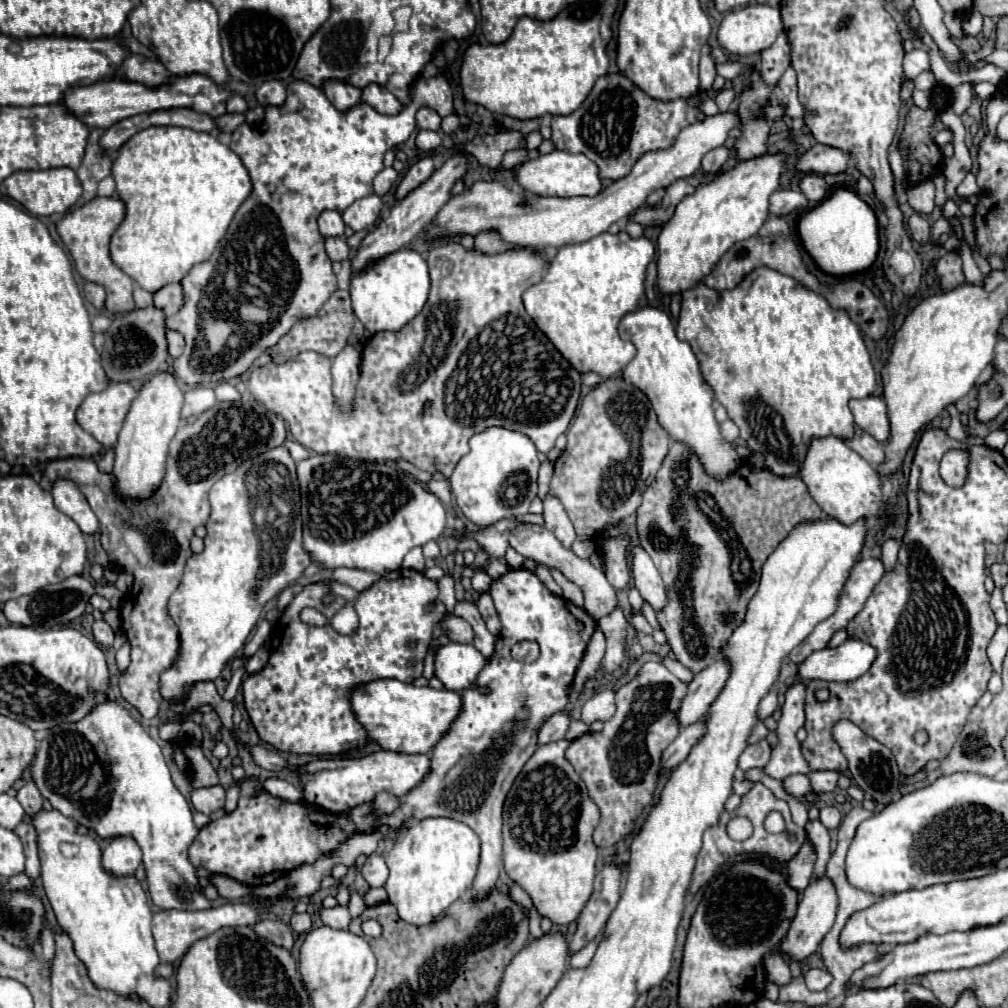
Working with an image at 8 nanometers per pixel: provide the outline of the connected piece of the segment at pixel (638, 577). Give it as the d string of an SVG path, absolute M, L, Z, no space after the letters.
M640 547L632 549L632 581L640 591L642 599L650 603L654 611L662 611L666 607L668 593L664 581L660 579L660 573L654 567L650 555Z

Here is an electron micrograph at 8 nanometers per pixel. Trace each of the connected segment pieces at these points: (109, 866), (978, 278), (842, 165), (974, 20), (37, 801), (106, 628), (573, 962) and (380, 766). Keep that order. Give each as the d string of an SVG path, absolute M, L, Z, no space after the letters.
M116 837L102 849L102 867L116 877L134 875L140 863L142 851L132 837Z
M962 241L960 255L962 255L962 261L964 261L964 277L966 277L966 281L974 283L974 285L982 285L982 273L976 267L976 263L972 259L972 253L970 253L970 247L968 247L966 241Z
M818 143L800 157L798 169L804 173L812 171L820 175L826 175L826 173L838 175L838 173L844 173L850 163L852 163L852 153Z
M970 9L970 11L964 15L962 25L964 25L964 31L966 31L968 35L978 35L978 33L982 31L984 17L982 17L982 15L980 15L976 9Z
M26 769L22 777L26 780L26 786L23 786L17 791L16 797L24 809L26 809L28 817L30 817L30 819L34 819L34 817L40 813L44 799L40 797L40 791L36 787L35 783L30 781L30 769Z
M94 621L92 635L94 635L96 643L100 643L104 647L112 647L112 643L114 643L114 631L110 629L110 625L106 621Z
M600 933L592 943L588 943L582 951L578 951L576 955L572 955L572 959L570 959L570 967L572 969L578 969L578 967L586 967L590 961L592 961L592 955L596 953L596 947L600 945L600 939L604 937L604 933Z
M378 751L362 759L320 759L300 771L304 785L304 799L316 803L324 811L342 813L360 803L372 801L380 791L394 793L398 797L408 795L430 771L430 755L398 755L392 751Z

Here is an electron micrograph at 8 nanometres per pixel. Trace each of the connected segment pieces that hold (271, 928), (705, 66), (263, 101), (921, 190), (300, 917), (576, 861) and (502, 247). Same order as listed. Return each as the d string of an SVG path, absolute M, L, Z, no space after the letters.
M258 921L254 925L256 933L268 941L272 941L274 945L280 945L284 949L292 949L294 947L294 937L292 929L288 924L282 921Z
M706 43L702 47L702 57L700 57L700 87L702 89L712 89L712 83L716 79L716 63L712 59L712 47Z
M266 81L258 91L256 99L260 105L272 105L272 107L282 107L286 99L286 87L280 81Z
M924 179L924 183L916 183L916 187L908 187L908 203L918 213L930 213L934 209L934 183L932 179Z
M294 913L292 915L292 929L298 933L306 933L310 931L312 923L310 923L310 915L308 913Z
M566 739L540 745L516 777L504 803L504 867L532 899L542 917L570 925L594 891L598 849L592 833L600 811L590 801L584 781L564 759Z
M480 233L480 235L476 235L474 237L474 247L476 247L476 251L480 251L484 255L498 255L498 253L504 253L504 251L510 249L504 241L500 241L498 233Z

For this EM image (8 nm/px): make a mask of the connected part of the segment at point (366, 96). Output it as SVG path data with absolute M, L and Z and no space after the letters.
M374 83L362 89L362 101L382 115L398 115L402 111L402 103L390 91Z

